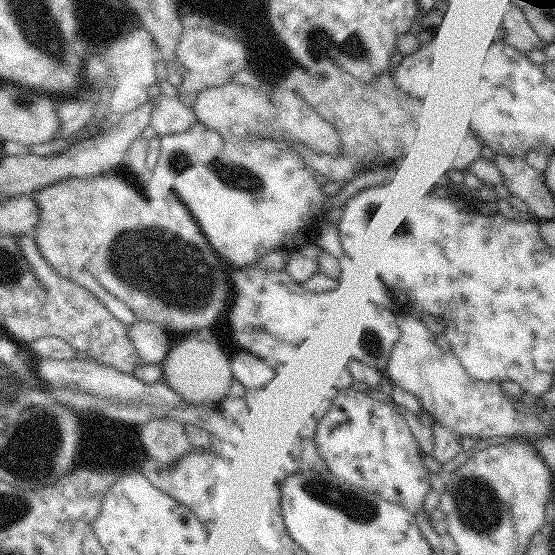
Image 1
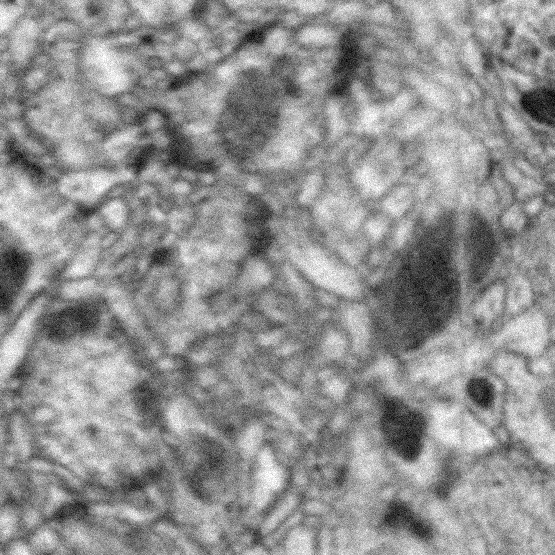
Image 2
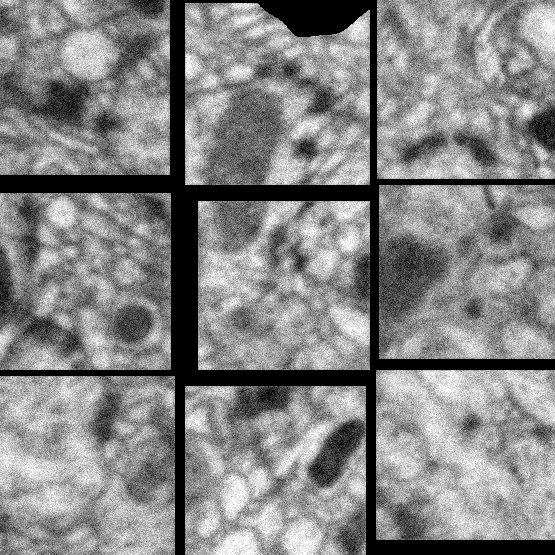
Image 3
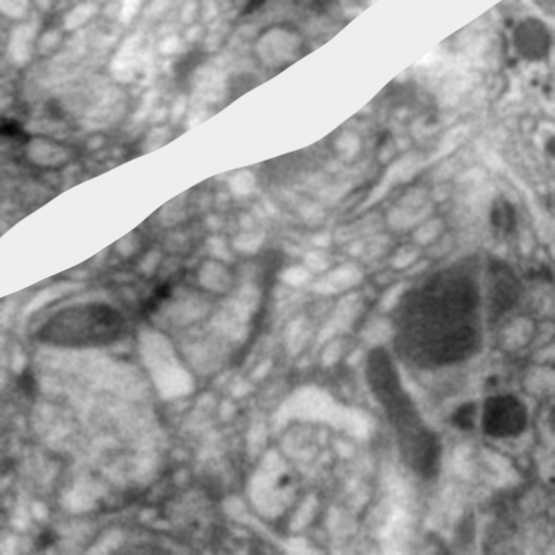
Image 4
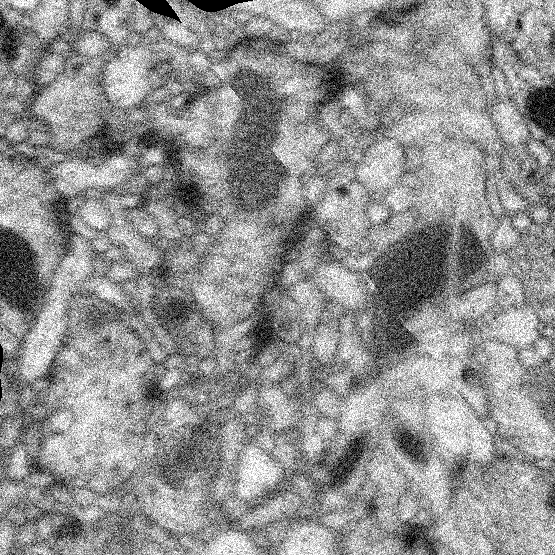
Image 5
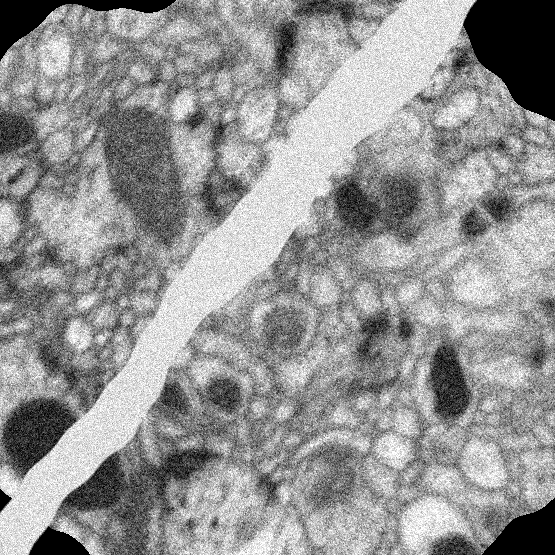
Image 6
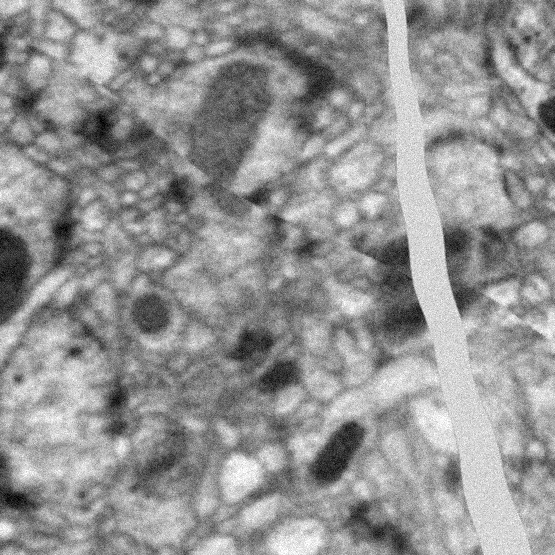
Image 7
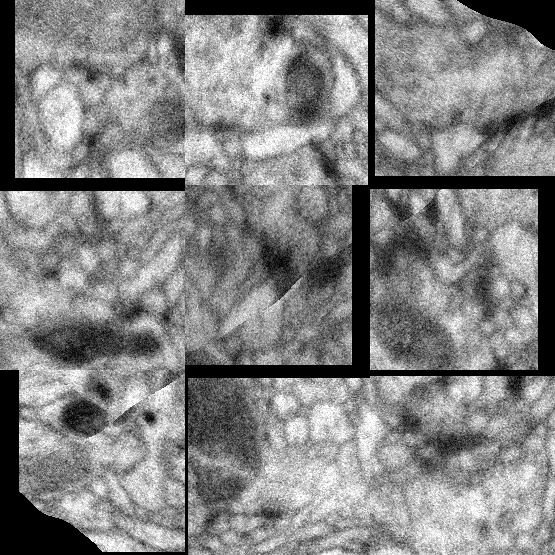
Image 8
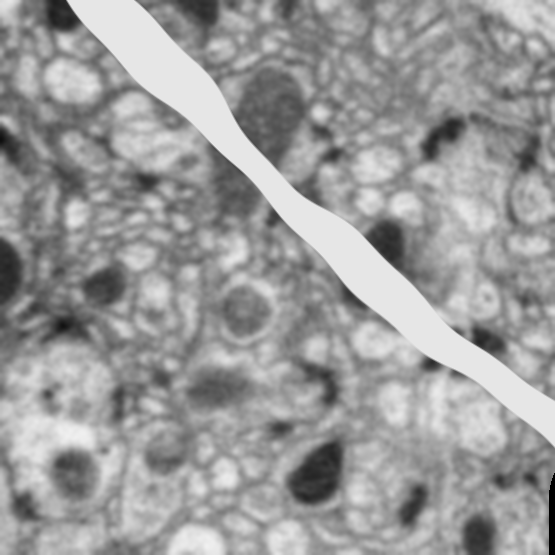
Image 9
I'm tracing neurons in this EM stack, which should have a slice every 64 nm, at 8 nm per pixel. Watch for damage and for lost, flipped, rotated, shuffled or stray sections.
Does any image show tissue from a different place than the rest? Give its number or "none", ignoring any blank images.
1

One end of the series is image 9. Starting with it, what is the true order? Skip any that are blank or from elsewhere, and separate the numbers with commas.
9, 6, 3, 7, 5, 2, 8, 4

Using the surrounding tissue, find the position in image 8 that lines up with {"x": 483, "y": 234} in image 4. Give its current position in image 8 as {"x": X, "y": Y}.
{"x": 267, "y": 481}

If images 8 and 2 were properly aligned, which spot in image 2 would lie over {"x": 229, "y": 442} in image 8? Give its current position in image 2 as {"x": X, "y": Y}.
{"x": 440, "y": 265}

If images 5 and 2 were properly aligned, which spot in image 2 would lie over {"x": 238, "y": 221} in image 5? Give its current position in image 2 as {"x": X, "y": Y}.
{"x": 223, "y": 178}

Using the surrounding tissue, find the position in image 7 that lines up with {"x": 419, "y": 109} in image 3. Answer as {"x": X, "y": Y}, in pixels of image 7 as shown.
{"x": 432, "y": 94}

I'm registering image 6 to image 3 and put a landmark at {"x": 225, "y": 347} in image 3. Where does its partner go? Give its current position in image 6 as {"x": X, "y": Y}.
{"x": 292, "y": 363}

